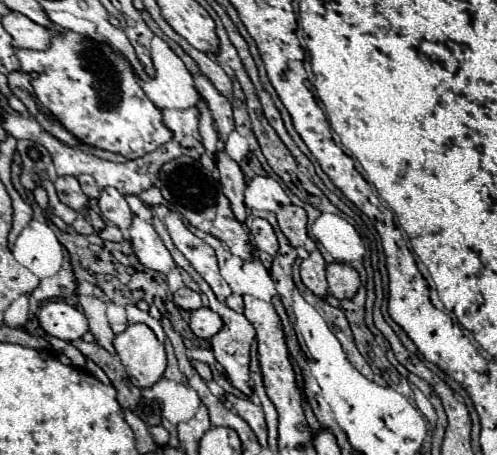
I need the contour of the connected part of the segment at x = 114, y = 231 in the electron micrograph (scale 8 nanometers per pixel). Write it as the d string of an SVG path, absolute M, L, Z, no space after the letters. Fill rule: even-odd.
M106 224L106 228L102 228L100 232L98 232L98 236L102 238L102 240L112 240L112 242L122 242L124 238L122 238L122 232L116 228L116 226L112 226L112 224Z

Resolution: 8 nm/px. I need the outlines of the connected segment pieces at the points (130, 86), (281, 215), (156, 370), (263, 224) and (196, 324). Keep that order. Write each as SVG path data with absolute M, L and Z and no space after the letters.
M62 30L52 36L52 44L48 50L18 50L20 70L24 72L36 72L38 78L32 80L36 98L60 120L60 124L80 142L122 154L128 160L140 158L156 148L160 148L164 142L172 138L172 132L162 124L162 112L146 98L142 88L136 84L134 70L128 66L128 62L122 58L122 54L116 54L110 44L98 44L94 40L88 40L84 36L78 36L74 32Z
M288 204L288 206L282 206L282 208L276 212L276 218L278 218L280 230L282 230L282 234L288 238L288 242L290 242L294 248L304 246L304 242L308 240L308 230L306 230L308 218L306 218L306 210L300 208L300 206Z
M130 324L122 334L118 334L114 338L114 348L116 348L116 354L120 356L120 360L126 368L126 374L128 374L130 382L136 388L150 388L162 378L162 374L166 370L164 344L158 342L156 334L146 324Z
M254 218L248 222L248 230L250 230L250 236L252 236L252 242L258 250L274 256L278 252L278 240L276 240L276 234L270 226L268 220L264 218Z
M202 306L191 312L188 324L190 324L190 330L194 332L194 336L198 336L202 340L210 340L222 328L222 318L216 312L212 312L210 308Z

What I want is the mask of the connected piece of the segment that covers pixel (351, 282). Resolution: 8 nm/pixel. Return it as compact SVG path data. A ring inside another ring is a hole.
M342 262L328 264L326 276L328 276L328 290L338 300L352 298L358 292L358 288L360 288L358 272L352 266L348 266L348 264L342 264Z

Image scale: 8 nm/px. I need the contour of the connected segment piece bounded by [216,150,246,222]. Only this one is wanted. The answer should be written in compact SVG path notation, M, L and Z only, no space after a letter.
M216 152L216 166L220 172L220 182L224 188L224 194L228 196L232 210L240 222L246 220L246 210L244 210L244 174L240 166L224 152Z

